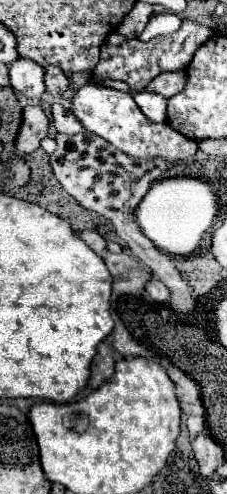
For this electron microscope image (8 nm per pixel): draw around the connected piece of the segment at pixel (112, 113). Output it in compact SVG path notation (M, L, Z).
M88 83L72 99L72 113L78 117L78 121L90 133L106 139L118 151L122 151L130 157L142 157L142 159L162 157L168 163L172 163L172 161L190 159L198 151L198 143L194 139L182 137L182 133L172 129L168 123L148 121L148 117L138 109L132 95L124 93L124 91L102 87L96 83Z

